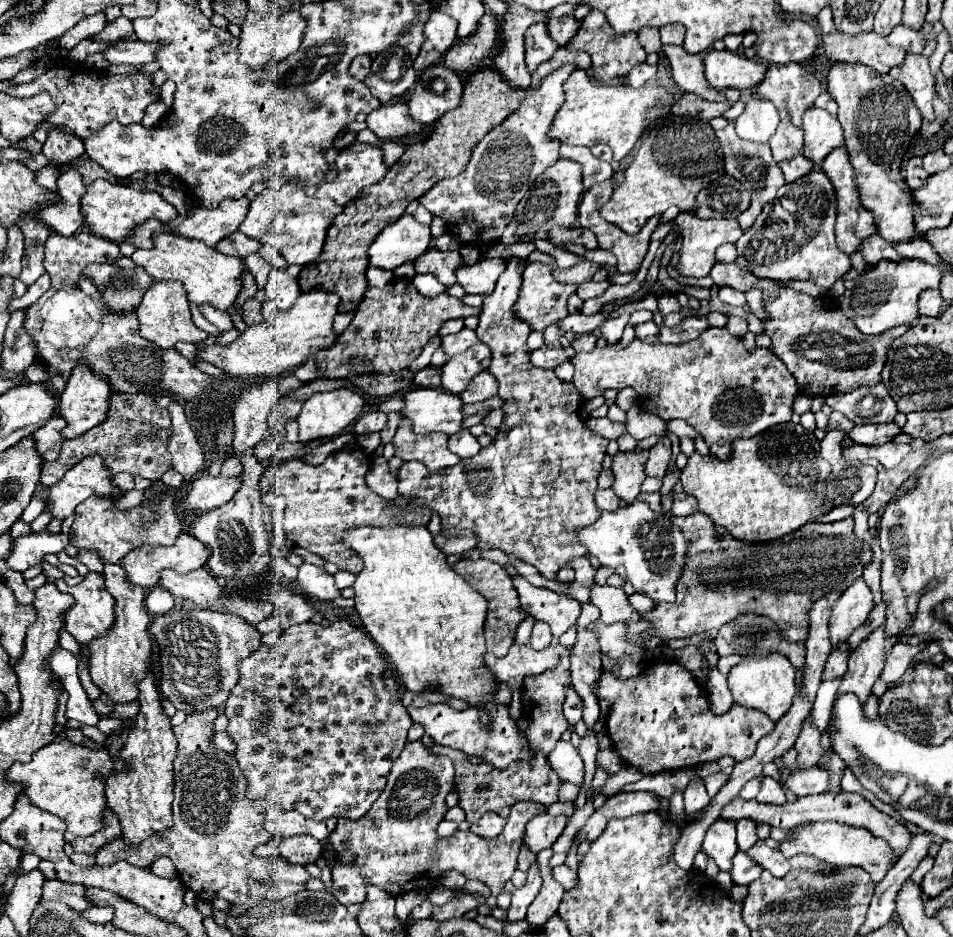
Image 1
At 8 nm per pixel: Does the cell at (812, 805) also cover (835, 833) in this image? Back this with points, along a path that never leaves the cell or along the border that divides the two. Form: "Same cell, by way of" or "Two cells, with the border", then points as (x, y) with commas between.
Two cells, with the border (790, 830), (798, 826), (818, 822), (862, 827), (869, 830), (879, 839), (884, 839), (899, 857)

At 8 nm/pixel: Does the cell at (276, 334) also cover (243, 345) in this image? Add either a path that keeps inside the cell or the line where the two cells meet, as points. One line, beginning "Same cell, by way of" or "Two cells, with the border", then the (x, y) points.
Same cell, by way of (276, 333)

